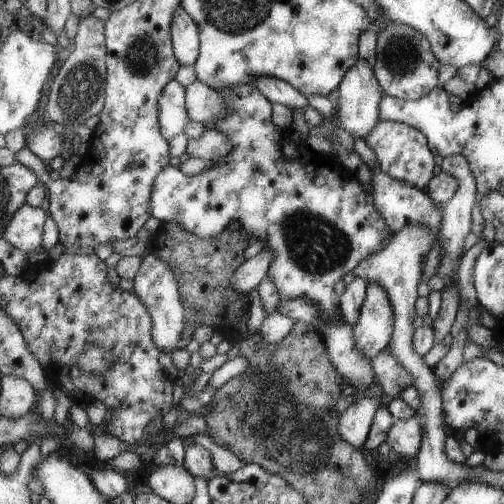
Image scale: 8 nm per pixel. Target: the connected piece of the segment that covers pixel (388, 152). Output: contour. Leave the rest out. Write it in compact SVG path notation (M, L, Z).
M379 120L364 136L364 142L375 153L379 171L419 190L425 190L428 180L433 176L435 162L424 134L403 123Z

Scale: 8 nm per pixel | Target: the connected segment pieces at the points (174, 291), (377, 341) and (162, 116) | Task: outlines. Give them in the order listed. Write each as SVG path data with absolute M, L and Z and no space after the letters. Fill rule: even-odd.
M149 252L132 278L134 293L151 315L151 336L159 348L175 349L183 330L183 309L174 272L155 253Z
M366 281L359 318L352 326L356 349L368 360L377 356L390 342L393 324L394 310L386 290L379 283Z
M174 78L158 96L158 123L163 136L169 141L182 132L189 122L184 109L184 88Z

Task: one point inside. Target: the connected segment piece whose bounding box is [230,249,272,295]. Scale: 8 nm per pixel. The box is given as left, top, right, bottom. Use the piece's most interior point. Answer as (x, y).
(247, 276)

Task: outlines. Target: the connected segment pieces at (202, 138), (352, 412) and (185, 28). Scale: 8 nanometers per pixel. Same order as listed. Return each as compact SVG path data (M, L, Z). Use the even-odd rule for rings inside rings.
M205 129L197 138L187 138L184 152L189 157L203 158L214 163L227 155L231 147L231 141L222 132Z
M358 395L356 402L341 412L338 418L338 429L347 444L351 444L353 448L362 446L378 406L377 400Z
M180 6L174 8L170 22L170 39L173 41L174 56L178 63L181 66L192 65L198 55L198 28Z

